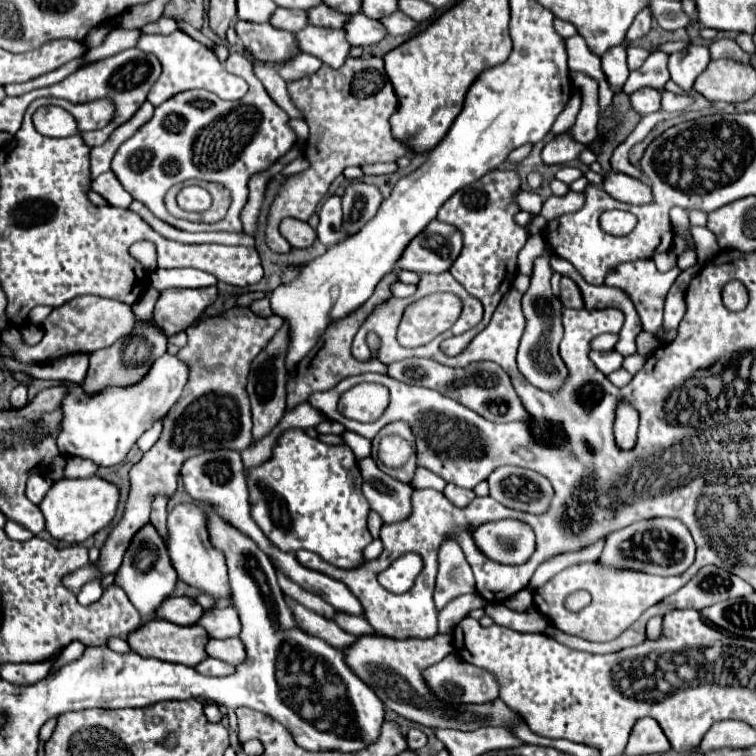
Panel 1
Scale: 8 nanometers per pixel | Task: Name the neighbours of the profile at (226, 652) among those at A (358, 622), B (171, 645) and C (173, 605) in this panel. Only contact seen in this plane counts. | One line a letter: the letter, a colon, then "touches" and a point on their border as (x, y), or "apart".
A: apart
B: touches (205, 648)
C: apart

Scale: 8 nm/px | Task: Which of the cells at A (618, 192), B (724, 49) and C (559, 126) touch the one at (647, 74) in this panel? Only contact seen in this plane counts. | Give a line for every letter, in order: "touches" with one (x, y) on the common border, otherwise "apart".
A: apart
B: apart
C: apart

